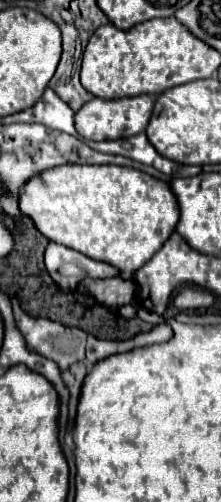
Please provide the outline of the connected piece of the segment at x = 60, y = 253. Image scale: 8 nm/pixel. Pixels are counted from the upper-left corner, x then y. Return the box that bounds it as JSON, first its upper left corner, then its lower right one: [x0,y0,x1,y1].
[46,242,120,288]

